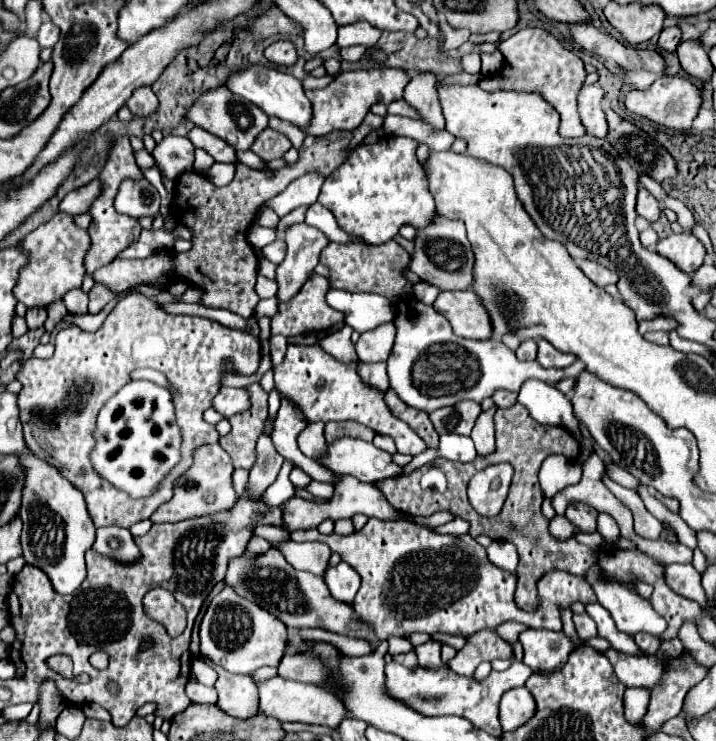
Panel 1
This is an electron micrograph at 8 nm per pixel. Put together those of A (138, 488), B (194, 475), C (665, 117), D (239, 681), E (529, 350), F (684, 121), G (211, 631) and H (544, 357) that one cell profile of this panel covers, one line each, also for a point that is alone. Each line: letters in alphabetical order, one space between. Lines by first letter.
A
B
C F
D
E
G
H

